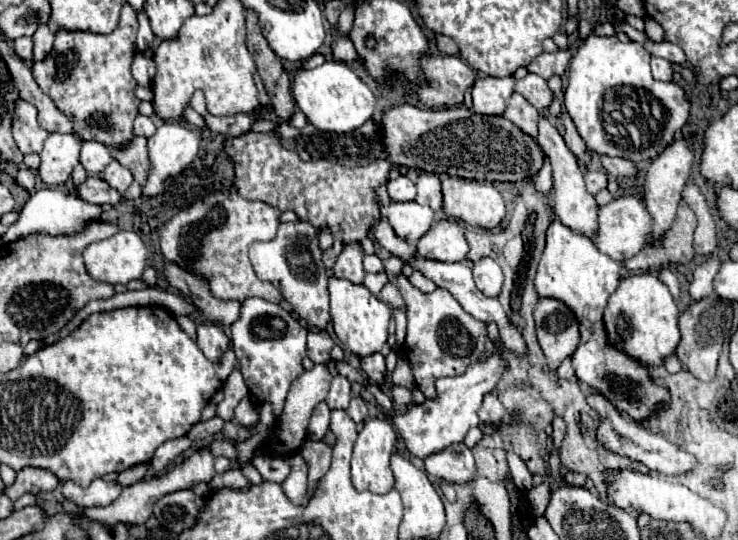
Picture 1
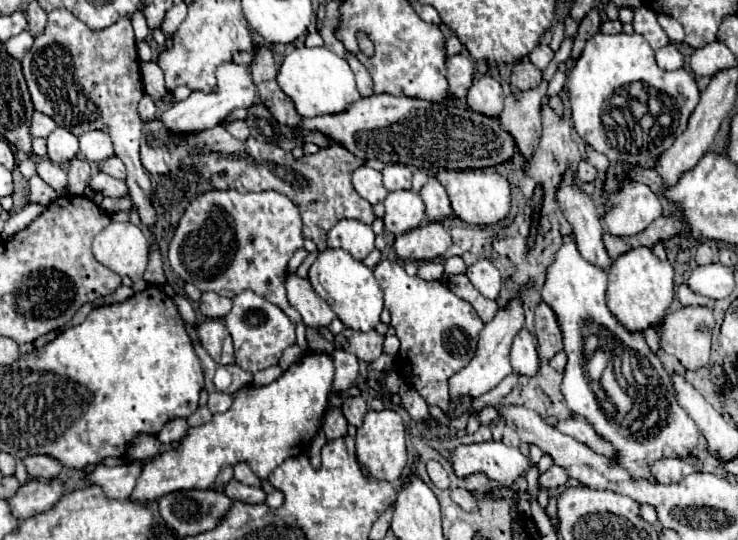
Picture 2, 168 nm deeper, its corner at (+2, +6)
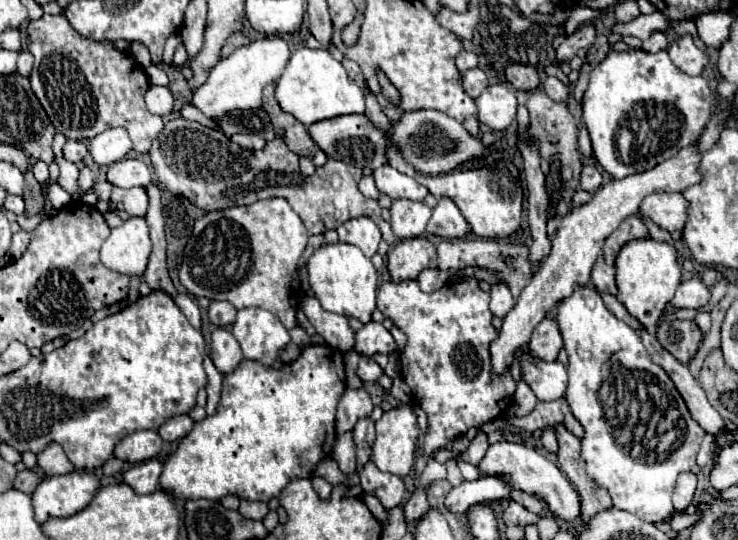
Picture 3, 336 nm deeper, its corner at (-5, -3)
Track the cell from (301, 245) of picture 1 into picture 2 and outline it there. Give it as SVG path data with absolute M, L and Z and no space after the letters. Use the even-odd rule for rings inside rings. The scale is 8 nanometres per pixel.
M290 274L286 278L288 302L300 312L306 326L328 326L334 320L332 308L312 290L308 278L300 278L298 274Z

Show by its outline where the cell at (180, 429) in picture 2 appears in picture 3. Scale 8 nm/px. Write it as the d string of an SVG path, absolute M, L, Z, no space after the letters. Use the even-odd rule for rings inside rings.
M175 415L175 419L169 419L167 423L163 423L163 427L159 427L159 435L165 441L177 441L183 439L191 429L193 421L189 415Z

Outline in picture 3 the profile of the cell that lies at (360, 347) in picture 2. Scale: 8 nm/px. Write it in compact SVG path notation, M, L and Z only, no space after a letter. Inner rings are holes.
M365 323L363 329L355 333L355 351L359 355L375 355L375 353L393 353L397 349L393 335L383 327L383 323Z

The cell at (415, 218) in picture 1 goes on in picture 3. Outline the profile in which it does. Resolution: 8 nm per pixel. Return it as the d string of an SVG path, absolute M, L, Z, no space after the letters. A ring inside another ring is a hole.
M397 199L391 205L391 229L397 239L413 239L425 233L431 209L421 201Z

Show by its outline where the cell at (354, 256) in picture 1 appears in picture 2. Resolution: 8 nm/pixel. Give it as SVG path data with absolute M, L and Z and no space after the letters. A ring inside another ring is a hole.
M340 220L328 232L328 248L348 250L352 258L362 262L374 250L374 232L358 220Z

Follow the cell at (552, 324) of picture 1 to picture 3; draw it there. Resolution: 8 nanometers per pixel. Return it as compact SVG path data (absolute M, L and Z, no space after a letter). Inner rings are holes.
M543 319L533 331L533 337L529 341L529 353L541 361L555 361L561 347L563 347L563 339L557 321Z

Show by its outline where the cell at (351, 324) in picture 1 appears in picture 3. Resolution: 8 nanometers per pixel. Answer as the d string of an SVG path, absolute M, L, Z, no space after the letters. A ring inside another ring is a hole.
M331 243L321 245L307 259L307 275L313 295L319 299L321 307L331 313L339 313L345 317L355 317L363 323L371 321L373 309L377 307L377 269L371 259L363 255L363 251L349 243Z

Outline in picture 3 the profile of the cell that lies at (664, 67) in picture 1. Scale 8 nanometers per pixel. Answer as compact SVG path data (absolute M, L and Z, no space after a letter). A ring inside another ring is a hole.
M689 33L677 37L669 47L667 47L667 53L671 57L671 61L681 69L685 71L687 75L701 75L701 71L707 67L709 63L709 57L707 57L707 51L697 47L693 37Z

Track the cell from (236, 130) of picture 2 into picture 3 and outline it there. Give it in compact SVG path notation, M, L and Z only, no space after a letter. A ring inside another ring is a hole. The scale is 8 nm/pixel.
M233 135L231 139L243 149L263 149L265 147L265 139L259 135Z

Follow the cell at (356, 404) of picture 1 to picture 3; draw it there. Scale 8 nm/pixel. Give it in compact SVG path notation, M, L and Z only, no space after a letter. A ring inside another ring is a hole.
M369 417L359 419L357 425L353 427L353 439L357 445L357 463L365 465L371 459L371 445L375 441L375 423Z

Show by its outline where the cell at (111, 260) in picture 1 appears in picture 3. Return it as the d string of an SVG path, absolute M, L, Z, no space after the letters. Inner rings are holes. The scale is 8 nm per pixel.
M129 217L127 221L123 221L123 225L111 229L111 235L101 247L101 263L123 275L143 275L149 255L151 255L151 239L149 227L143 217Z

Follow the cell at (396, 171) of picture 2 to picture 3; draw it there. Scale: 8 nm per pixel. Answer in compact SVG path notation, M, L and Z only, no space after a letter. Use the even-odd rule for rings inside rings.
M383 165L373 171L377 189L389 195L391 199L411 199L411 201L423 201L423 197L429 193L427 187L417 183L413 177L399 173L391 165Z

